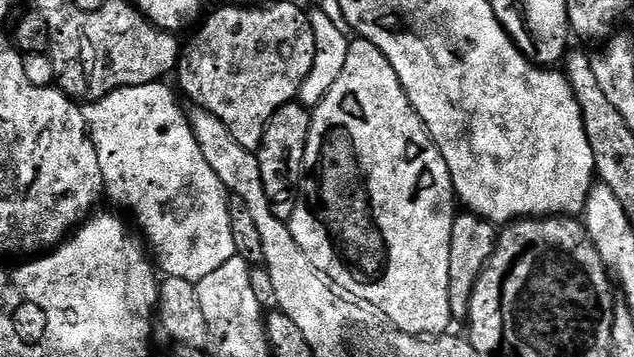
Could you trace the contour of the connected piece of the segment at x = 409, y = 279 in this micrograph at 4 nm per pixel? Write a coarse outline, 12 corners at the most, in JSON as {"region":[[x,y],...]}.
{"region":[[355,38],[311,112],[297,246],[402,332],[453,323],[445,158]]}

